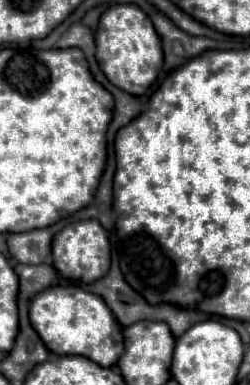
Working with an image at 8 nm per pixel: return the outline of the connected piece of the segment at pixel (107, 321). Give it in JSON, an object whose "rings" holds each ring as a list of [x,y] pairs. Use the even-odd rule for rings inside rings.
{"rings":[[[75,284],[51,286],[39,292],[29,306],[31,326],[39,332],[45,346],[55,354],[79,354],[101,366],[115,366],[123,352],[123,326],[113,316],[105,300],[85,292]]]}

